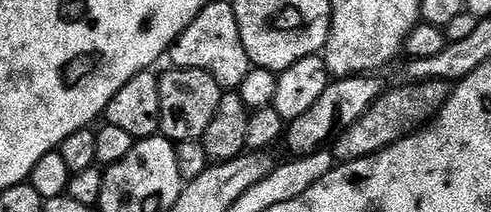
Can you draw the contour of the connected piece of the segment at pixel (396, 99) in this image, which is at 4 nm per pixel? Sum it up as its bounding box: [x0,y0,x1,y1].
[333,79,453,163]

